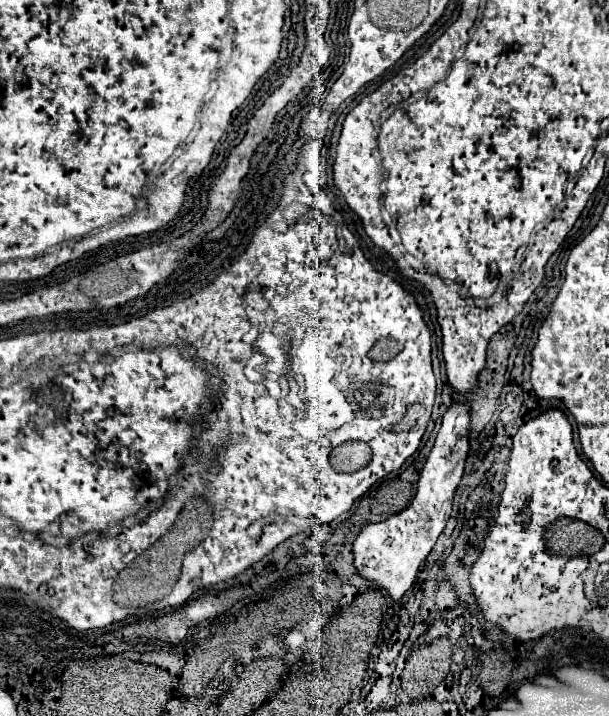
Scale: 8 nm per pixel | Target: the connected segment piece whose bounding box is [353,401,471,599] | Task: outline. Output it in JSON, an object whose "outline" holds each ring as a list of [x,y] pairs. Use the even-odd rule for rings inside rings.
{"outline":[[[453,401],[445,411],[441,429],[435,437],[435,445],[421,469],[417,483],[417,495],[413,503],[389,517],[387,521],[367,525],[355,539],[355,567],[371,585],[379,587],[383,593],[389,593],[391,599],[399,599],[415,583],[421,563],[433,549],[437,537],[443,533],[449,517],[455,489],[461,483],[465,471],[465,459],[469,455],[469,429],[471,429],[471,405],[469,401]]]}

